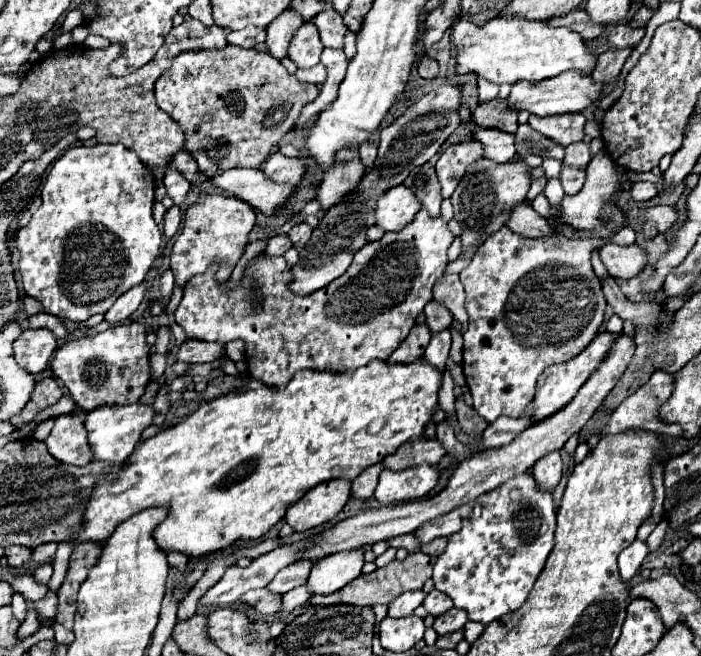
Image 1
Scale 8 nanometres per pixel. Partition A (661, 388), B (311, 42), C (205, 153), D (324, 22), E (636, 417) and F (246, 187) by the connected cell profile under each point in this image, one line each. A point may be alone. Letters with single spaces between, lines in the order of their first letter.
A E
B
C
D
F

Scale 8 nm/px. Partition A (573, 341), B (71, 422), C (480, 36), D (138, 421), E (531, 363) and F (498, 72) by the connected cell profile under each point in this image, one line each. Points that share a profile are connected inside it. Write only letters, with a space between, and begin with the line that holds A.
A E
B
C F
D

